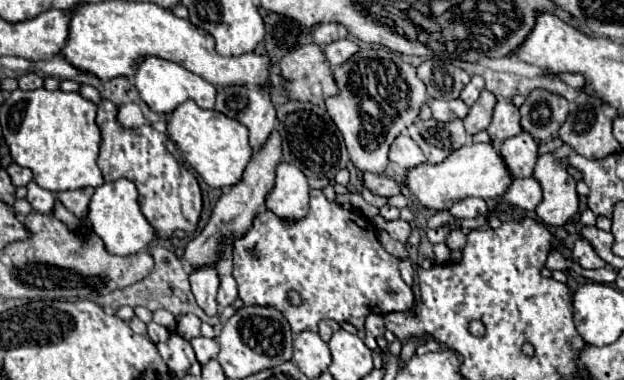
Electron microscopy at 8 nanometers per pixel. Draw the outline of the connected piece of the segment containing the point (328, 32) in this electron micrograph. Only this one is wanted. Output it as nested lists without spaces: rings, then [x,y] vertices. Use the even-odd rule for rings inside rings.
[[[319,24],[315,34],[313,34],[313,40],[317,46],[327,46],[331,42],[335,42],[339,36],[337,36],[337,24]]]

